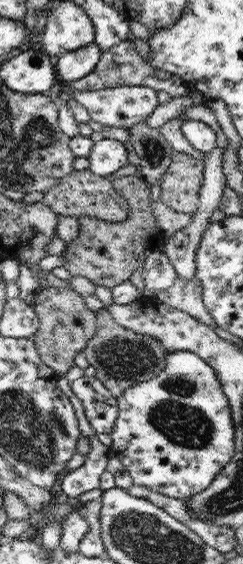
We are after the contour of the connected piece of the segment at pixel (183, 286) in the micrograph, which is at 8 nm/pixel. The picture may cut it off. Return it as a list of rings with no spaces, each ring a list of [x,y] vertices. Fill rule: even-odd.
[[[196,276],[190,281],[182,281],[182,279],[176,278],[174,285],[166,290],[158,291],[156,298],[159,303],[187,312],[206,326],[213,328],[217,326],[216,321],[202,301],[202,287],[196,281]]]

